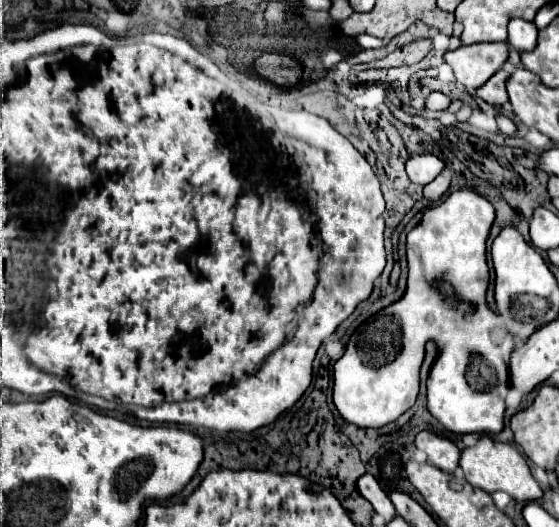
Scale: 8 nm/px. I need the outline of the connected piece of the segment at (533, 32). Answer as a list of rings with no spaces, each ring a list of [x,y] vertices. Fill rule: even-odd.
[[[512,19],[508,25],[508,41],[516,51],[534,51],[538,41],[538,29],[524,19]]]

